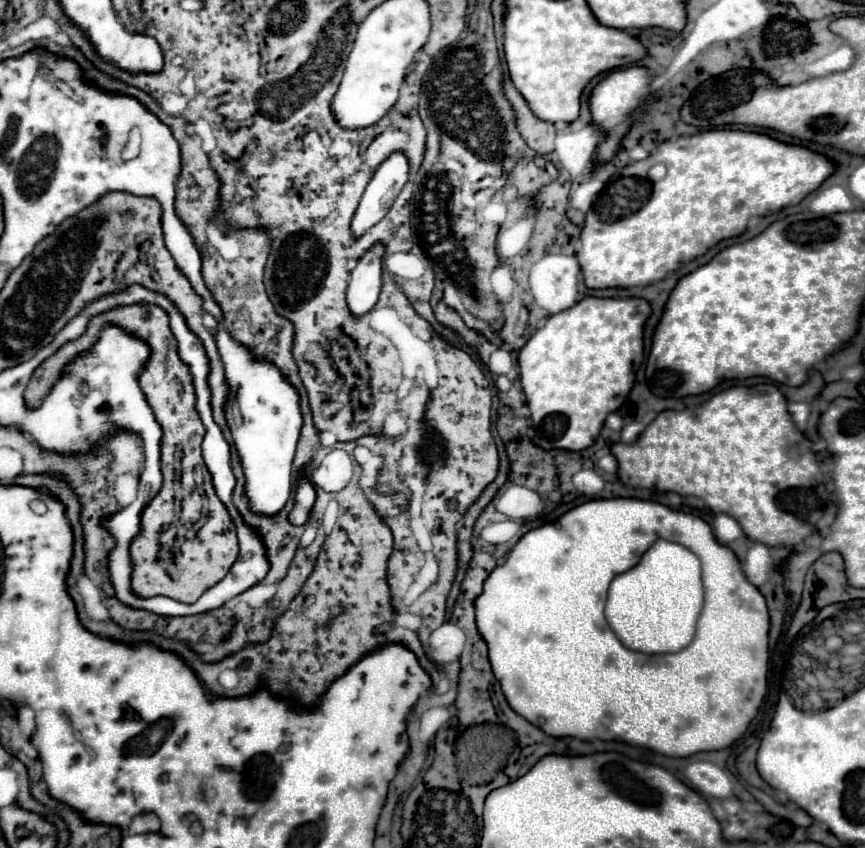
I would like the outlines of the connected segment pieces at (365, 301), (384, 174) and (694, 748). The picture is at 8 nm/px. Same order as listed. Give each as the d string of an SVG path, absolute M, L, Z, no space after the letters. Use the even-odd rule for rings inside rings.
M374 243L362 259L358 259L358 265L354 267L350 275L348 285L348 307L354 315L364 315L370 311L380 295L382 289L382 257L384 257L384 243Z
M394 151L374 171L352 219L352 233L362 235L372 225L376 225L388 213L388 209L392 207L408 179L410 179L408 157L404 151Z
M624 497L594 499L594 501L574 507L572 511L562 515L556 523L546 523L538 529L528 531L510 549L510 553L506 555L506 563L496 567L490 573L490 577L486 579L484 591L476 599L476 619L478 619L478 631L482 633L484 641L488 643L488 657L490 657L494 675L500 681L500 687L502 687L510 707L516 713L520 713L526 721L530 721L532 725L536 725L538 729L542 729L544 733L548 733L552 737L576 737L582 741L624 741L630 745L652 749L652 751L668 755L668 757L690 757L700 751L720 751L720 749L730 747L736 739L740 739L746 733L748 725L756 717L756 713L766 697L768 661L770 661L770 649L768 649L770 615L768 615L768 605L766 605L764 595L758 591L758 587L754 587L746 579L736 553L730 547L716 541L710 525L704 519L700 519L692 513L672 511L666 505L660 505L656 501L640 501L640 499L624 499ZM658 539L680 543L698 555L698 559L704 567L704 611L698 617L696 635L688 647L684 647L678 653L646 655L646 653L638 653L638 651L632 651L626 645L622 645L622 641L616 637L616 633L610 629L610 625L604 617L604 605L606 605L606 595L608 595L608 587L610 587L612 579L616 579L616 575L622 575L624 571L630 571L632 567L636 567L636 563L640 563L640 557L644 555L644 551L648 551L648 547L652 547L652 543L656 543Z

